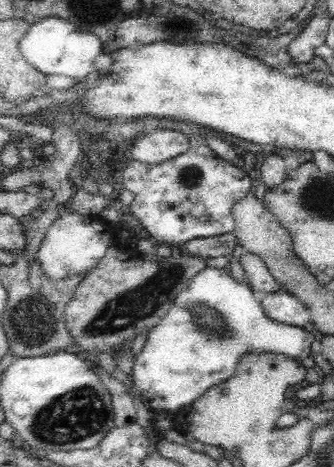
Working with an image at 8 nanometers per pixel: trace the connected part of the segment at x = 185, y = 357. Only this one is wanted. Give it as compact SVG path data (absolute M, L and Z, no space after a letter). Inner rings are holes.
M204 267L176 295L172 307L158 325L147 331L142 351L133 360L130 378L150 413L174 412L179 406L190 405L206 389L232 377L237 362L250 352L284 354L297 362L313 355L310 351L316 339L313 333L266 317L261 303L254 298L250 283L246 279L236 280L230 274L229 267ZM192 305L216 305L222 321L228 325L228 333L202 337L206 333L202 333L204 329L196 329L190 313Z

